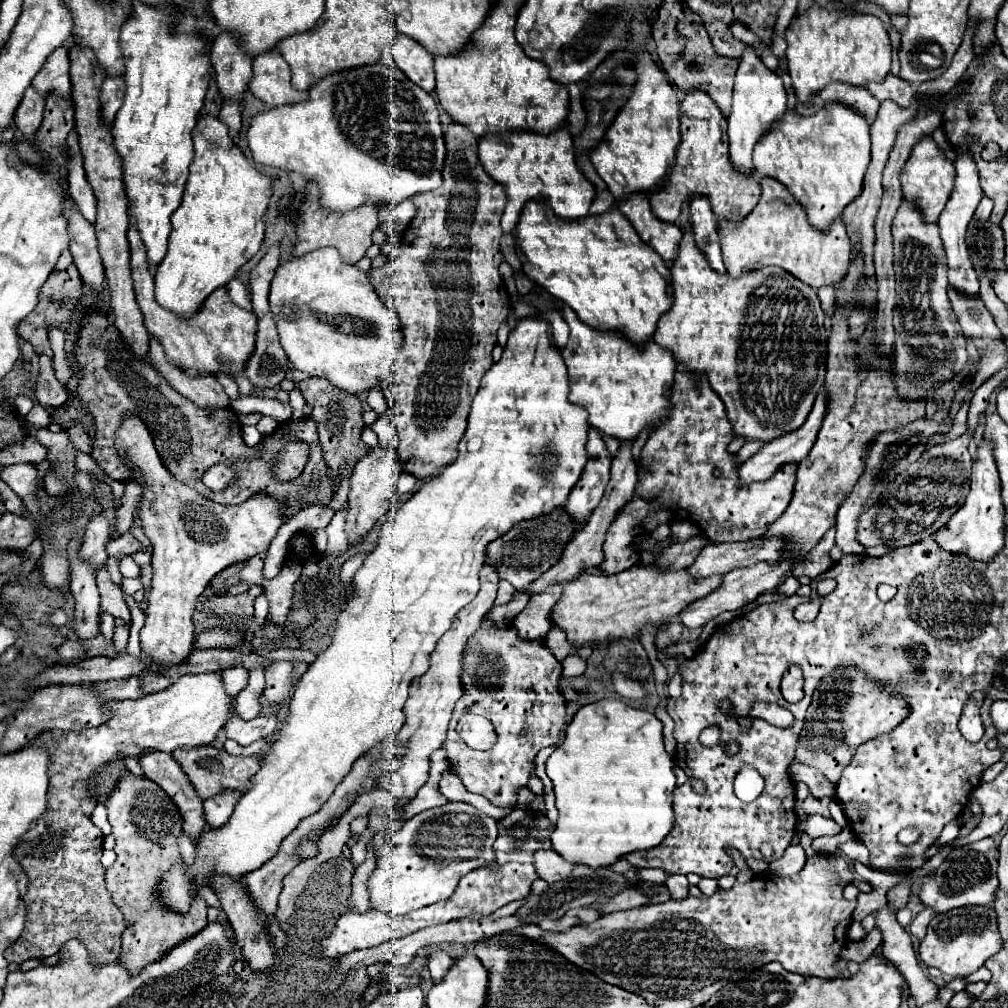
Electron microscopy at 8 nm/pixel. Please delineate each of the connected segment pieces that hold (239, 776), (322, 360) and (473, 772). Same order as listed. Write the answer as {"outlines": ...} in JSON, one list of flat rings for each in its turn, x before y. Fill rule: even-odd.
{"outlines":[[[213,746,177,748,177,750,173,750,171,756,185,770,185,776,189,778,197,796,203,800,215,796,217,792,221,792,225,788,231,788,231,790,249,788,251,776,257,772,257,766,259,766,259,756,229,756,225,750,217,750]],[[321,248,301,258,291,258,283,266,279,266,271,282,269,302,275,316,281,348,285,350,291,364,309,376,329,380,333,386,341,388,347,394,357,396,379,386,383,380,381,360,391,354,391,348,403,346,401,322,397,312,387,308,375,294,367,274,361,272,357,266,345,266,341,262,341,256,333,248]],[[483,618,479,630,479,634,475,632,469,638,463,652,461,686,465,692,453,708,447,740,441,748,447,754,451,770,455,770,469,792,485,796,495,806,515,806,517,790,527,784,535,768,533,760,537,752,545,746,557,744,567,724,567,700,559,686,561,662,545,646,545,640,525,640,511,624,507,628,495,628,491,620],[501,668,509,668,511,676,507,676,507,670,501,674],[469,712,481,714,493,724,497,742,491,750,477,752,469,748,455,732,459,716]]]}

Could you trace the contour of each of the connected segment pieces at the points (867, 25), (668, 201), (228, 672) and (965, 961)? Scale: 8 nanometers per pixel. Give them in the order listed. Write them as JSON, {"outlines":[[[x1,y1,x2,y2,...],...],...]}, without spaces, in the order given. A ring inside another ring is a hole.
{"outlines":[[[813,8,793,18,785,32,789,76,801,104,807,104,831,82,847,82,865,86,867,82,883,82,891,70,891,42,883,22,871,14,829,14,829,10]],[[699,90,693,94,687,94,681,108,685,108,687,114,681,118,681,144,677,148,677,164,671,172,671,176,665,180,661,190,657,194,651,194,651,210,653,214,669,224,675,224,681,216,681,206,685,200,691,200,695,196,705,196,711,202,713,214,717,216,717,222,731,220,741,222,759,202,761,198,761,186,755,178,741,178,739,174,733,174,729,156,727,156,727,130,725,130,725,118,713,106,713,100],[689,112,703,112,703,118,695,118,695,114,689,116]],[[237,664,237,666,223,668,223,670,221,670,221,678,223,678,223,682,225,682,227,694,234,697,246,686,249,671,247,671,247,668,243,668,241,664]],[[965,906,931,918,927,936,921,940,919,956,927,966,939,968,943,974,957,978,977,972,987,958,1003,948,1003,938,997,930,997,914,993,906]]]}

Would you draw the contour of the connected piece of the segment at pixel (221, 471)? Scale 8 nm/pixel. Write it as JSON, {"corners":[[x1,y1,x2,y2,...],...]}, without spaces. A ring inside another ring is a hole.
{"corners":[[217,464,213,468,209,468,205,472,205,486,207,488,215,488,215,490,225,490,225,486,229,486,233,476,233,470,229,470,229,466,225,464]]}

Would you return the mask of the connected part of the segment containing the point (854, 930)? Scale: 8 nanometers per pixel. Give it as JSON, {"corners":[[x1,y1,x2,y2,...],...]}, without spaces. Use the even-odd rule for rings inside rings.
{"corners":[[853,920,851,926,849,926,849,930,847,930,847,938,849,938,851,942,859,942,859,940,863,940,865,936,867,936,867,932,865,932,865,928,861,926,861,922]]}

